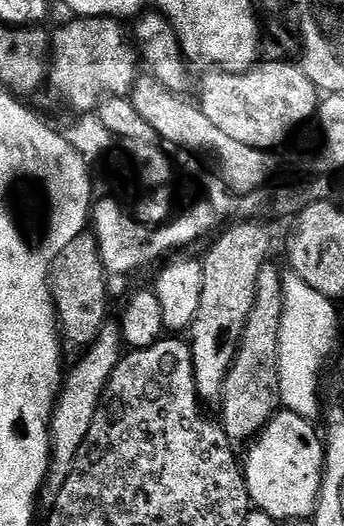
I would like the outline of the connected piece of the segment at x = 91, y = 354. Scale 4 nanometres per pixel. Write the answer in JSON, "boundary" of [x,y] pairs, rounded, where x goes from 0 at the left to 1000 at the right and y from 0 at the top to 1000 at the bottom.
{"boundary":[[[305,610],[267,656],[241,667],[233,690],[195,705],[163,753],[163,768],[151,776],[151,798],[140,806],[140,825],[151,831],[151,873],[140,876],[140,903],[128,926],[116,930],[113,952],[148,966],[163,956],[169,935],[180,935],[180,920],[192,920],[192,905],[203,905],[209,884],[221,878],[227,852],[238,852],[238,837],[250,837],[250,821],[262,821],[262,806],[273,806],[273,783],[285,783],[291,764],[302,757],[302,741],[326,719],[331,700],[343,700],[352,681],[366,671],[360,635],[334,610]]]}

